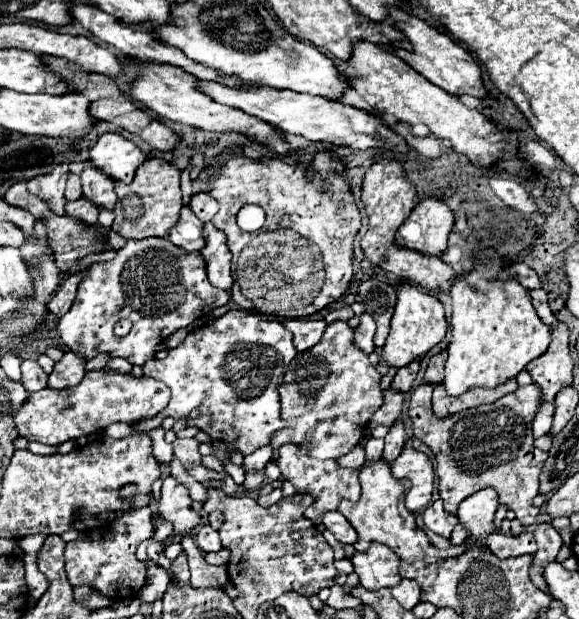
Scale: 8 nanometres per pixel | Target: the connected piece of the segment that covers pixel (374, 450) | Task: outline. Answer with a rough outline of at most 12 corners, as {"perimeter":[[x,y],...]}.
{"perimeter":[[368,439],[366,463],[376,463],[382,457],[384,441]]}

